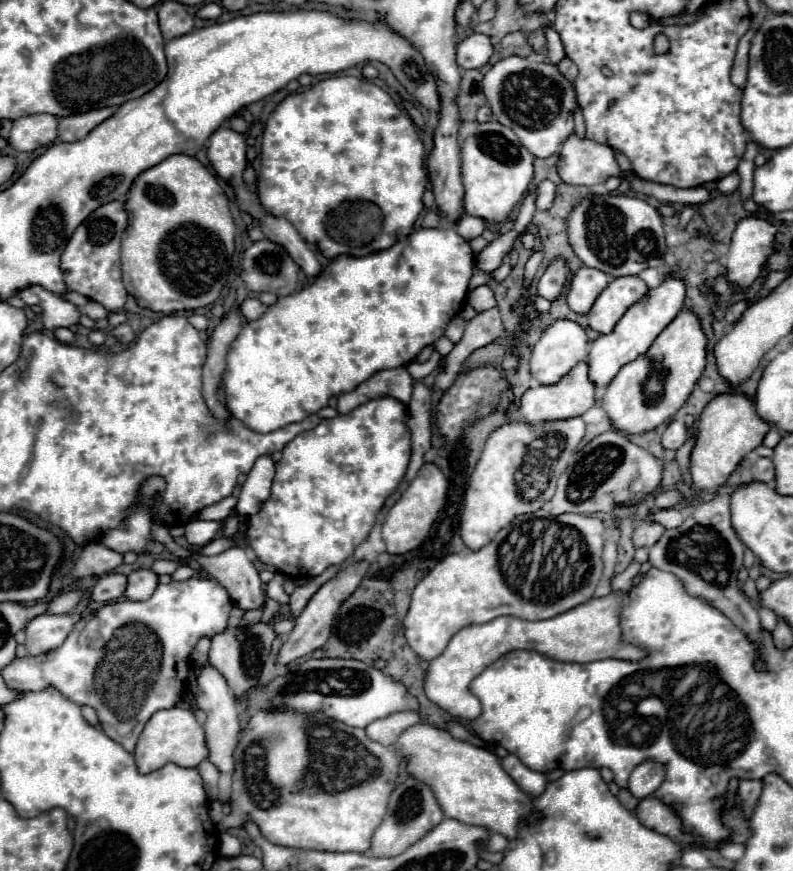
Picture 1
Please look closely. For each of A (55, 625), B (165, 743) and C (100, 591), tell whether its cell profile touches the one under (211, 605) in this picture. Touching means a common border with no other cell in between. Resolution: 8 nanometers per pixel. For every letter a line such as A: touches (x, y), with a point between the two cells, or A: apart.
A: touches (55, 647)
B: touches (147, 721)
C: touches (111, 601)

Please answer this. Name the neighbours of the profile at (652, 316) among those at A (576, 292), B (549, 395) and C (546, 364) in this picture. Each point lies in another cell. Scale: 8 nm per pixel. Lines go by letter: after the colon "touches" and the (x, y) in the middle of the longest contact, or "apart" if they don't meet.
A: apart
B: touches (588, 377)
C: touches (589, 351)

